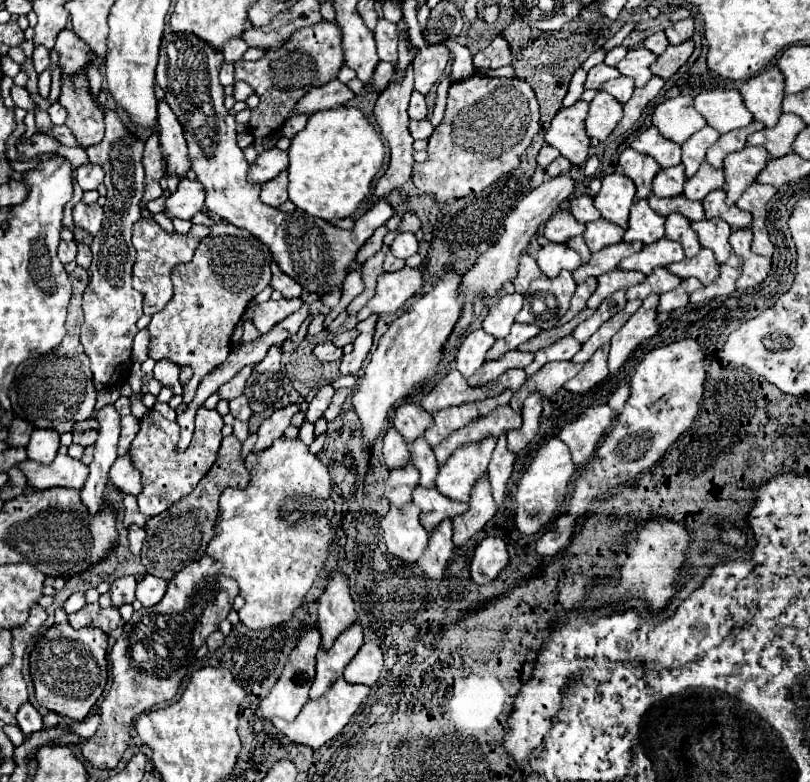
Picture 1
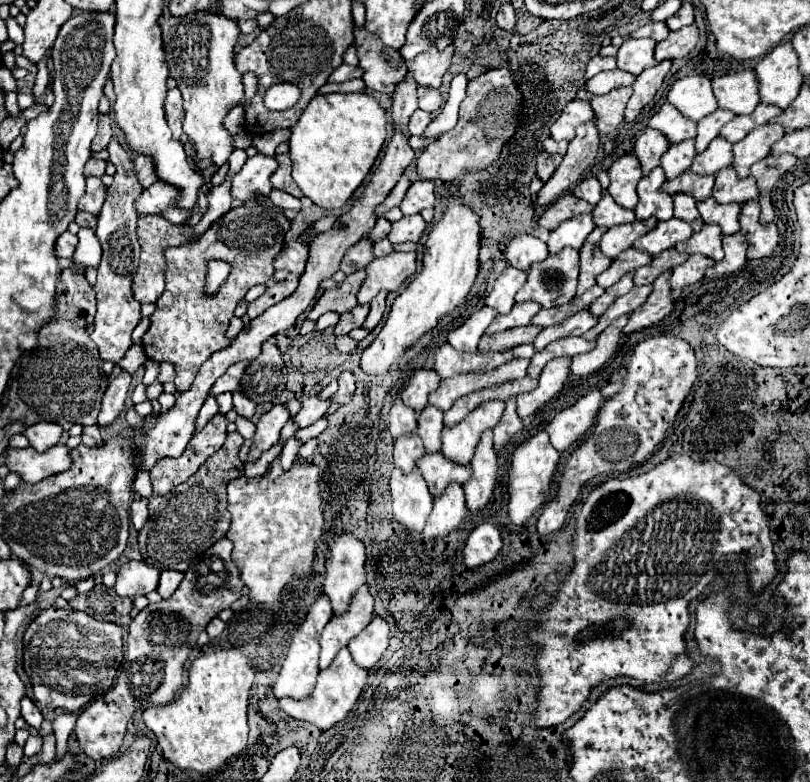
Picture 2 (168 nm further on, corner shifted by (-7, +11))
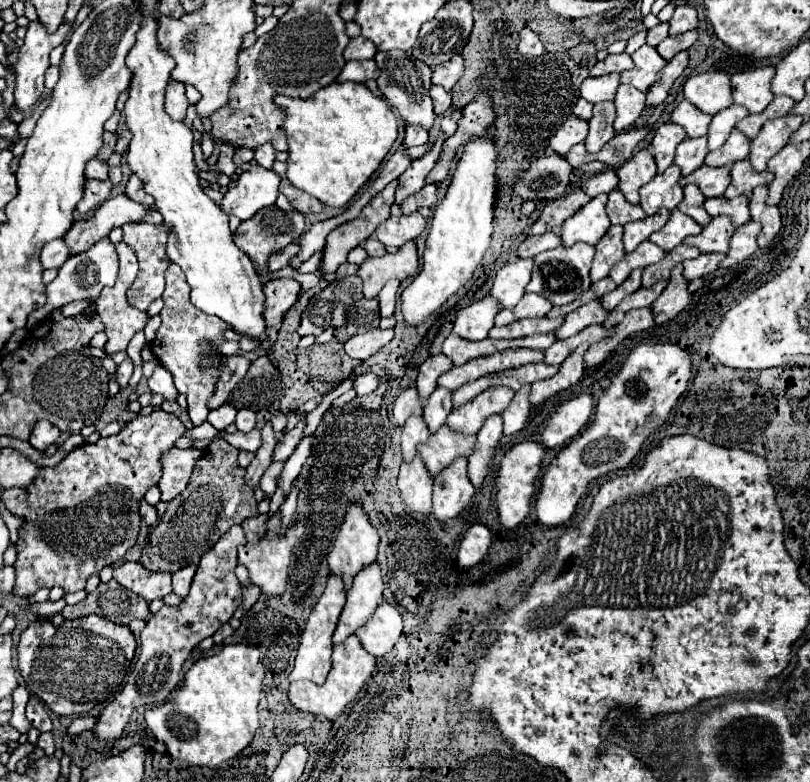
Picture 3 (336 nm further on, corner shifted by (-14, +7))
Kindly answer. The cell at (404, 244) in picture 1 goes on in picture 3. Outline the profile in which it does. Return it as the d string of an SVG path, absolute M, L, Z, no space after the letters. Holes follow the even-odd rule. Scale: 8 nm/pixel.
M416 211L412 215L388 217L374 231L374 237L386 247L402 247L406 241L416 239L424 229L426 229L426 219Z

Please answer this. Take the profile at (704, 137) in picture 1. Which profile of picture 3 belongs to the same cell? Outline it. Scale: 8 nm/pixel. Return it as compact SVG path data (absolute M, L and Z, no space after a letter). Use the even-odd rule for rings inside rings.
M732 105L720 113L714 115L712 123L710 123L710 131L708 131L708 147L710 151L722 147L726 143L726 139L730 137L730 131L734 129L734 125L744 119L748 115L748 109L744 109L742 105Z

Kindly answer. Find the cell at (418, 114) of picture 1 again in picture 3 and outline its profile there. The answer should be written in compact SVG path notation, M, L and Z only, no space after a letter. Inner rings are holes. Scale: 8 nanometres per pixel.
M434 85L432 91L430 91L430 95L434 99L434 113L436 115L442 115L442 113L446 113L452 107L452 95L448 91L444 91L442 87Z

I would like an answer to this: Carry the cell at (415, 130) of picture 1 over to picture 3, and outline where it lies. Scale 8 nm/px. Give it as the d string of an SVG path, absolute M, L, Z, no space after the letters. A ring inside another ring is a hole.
M408 125L404 145L416 147L416 145L424 145L424 143L428 143L428 131L422 129L422 127L416 127L416 125Z

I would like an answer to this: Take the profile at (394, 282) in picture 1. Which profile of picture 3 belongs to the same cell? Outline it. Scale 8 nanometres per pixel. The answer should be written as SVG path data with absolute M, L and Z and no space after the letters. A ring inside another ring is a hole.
M408 241L392 255L386 253L382 257L368 257L356 271L356 275L362 279L362 291L366 299L376 297L388 279L404 281L416 273L418 255L414 241Z

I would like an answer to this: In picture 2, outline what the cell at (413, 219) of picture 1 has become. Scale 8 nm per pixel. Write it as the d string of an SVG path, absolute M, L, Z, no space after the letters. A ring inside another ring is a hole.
M413 181L401 201L401 211L403 215L421 213L423 209L433 207L433 199L433 181Z

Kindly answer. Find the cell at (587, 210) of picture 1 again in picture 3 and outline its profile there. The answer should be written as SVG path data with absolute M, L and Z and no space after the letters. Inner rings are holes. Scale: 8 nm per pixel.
M606 169L602 173L592 175L586 183L582 183L582 189L584 189L586 195L596 197L596 195L602 195L602 193L610 193L612 189L616 189L616 185L618 185L616 171L614 169Z

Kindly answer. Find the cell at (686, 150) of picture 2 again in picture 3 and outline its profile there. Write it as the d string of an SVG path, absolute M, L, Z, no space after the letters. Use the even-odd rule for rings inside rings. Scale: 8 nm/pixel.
M698 137L698 139L684 139L678 149L676 149L676 159L674 163L682 167L682 175L690 175L692 171L696 171L704 159L708 155L708 145L706 145L706 137Z

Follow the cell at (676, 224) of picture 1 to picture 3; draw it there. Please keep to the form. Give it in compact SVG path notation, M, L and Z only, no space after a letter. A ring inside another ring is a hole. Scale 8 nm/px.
M690 183L690 185L684 187L684 199L680 201L678 209L680 209L682 213L690 215L692 219L696 219L696 223L700 223L702 227L706 227L706 225L710 223L712 217L706 213L706 209L704 209L704 201L706 201L706 197L702 195L700 187Z

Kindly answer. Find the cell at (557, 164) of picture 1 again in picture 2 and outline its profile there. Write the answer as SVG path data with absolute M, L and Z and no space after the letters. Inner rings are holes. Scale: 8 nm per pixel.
M543 151L539 157L537 157L537 175L547 181L551 177L551 173L557 169L557 165L561 163L563 155L549 155L547 151Z

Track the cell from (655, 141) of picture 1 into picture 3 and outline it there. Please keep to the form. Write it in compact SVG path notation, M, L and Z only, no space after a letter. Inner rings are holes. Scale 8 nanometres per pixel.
M684 99L684 101L674 109L670 121L682 125L682 127L686 129L688 137L702 137L702 135L708 133L708 125L710 125L710 121L712 121L712 115L702 113L700 109L696 109L696 105L692 105L690 101Z

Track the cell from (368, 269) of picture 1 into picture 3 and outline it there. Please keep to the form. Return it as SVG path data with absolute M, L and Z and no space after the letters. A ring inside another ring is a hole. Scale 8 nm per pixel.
M358 275L332 281L320 293L316 293L302 313L298 335L320 335L324 329L342 327L346 321L346 309L362 297L362 281Z

